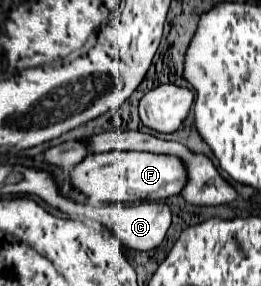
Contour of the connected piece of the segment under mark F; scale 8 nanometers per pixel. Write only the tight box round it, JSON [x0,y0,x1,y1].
[70,151,188,201]

